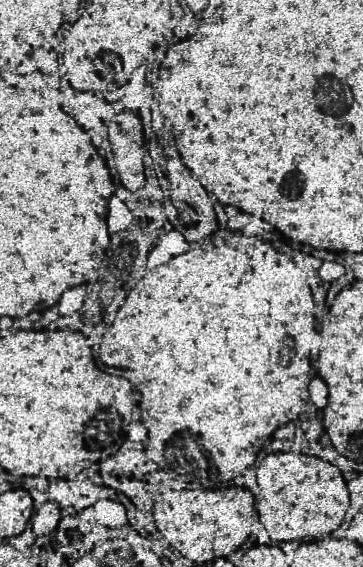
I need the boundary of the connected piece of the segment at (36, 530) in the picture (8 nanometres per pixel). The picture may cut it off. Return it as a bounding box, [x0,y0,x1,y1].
[31,503,61,535]

